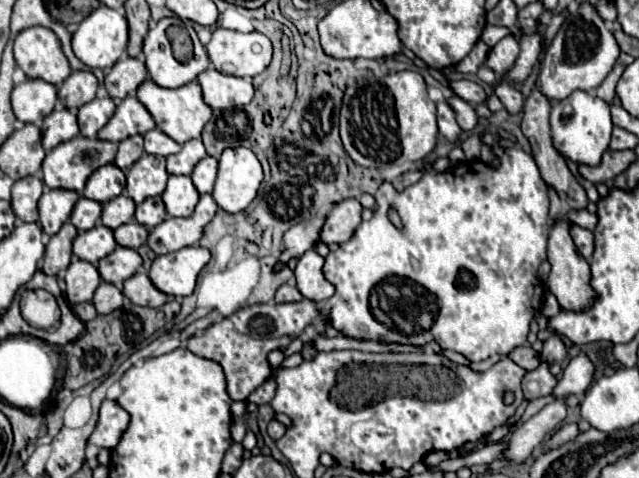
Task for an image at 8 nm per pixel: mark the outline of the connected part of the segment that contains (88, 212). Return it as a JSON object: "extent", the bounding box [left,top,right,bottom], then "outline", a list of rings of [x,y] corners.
{"extent":[71,197,103,231],"outline":[[[81,197],[81,199],[77,201],[73,213],[71,213],[71,223],[73,223],[79,231],[89,231],[89,229],[93,229],[93,227],[97,225],[97,221],[99,221],[99,217],[101,217],[101,211],[103,211],[101,203],[97,203],[97,201],[93,201],[93,199]]]}

